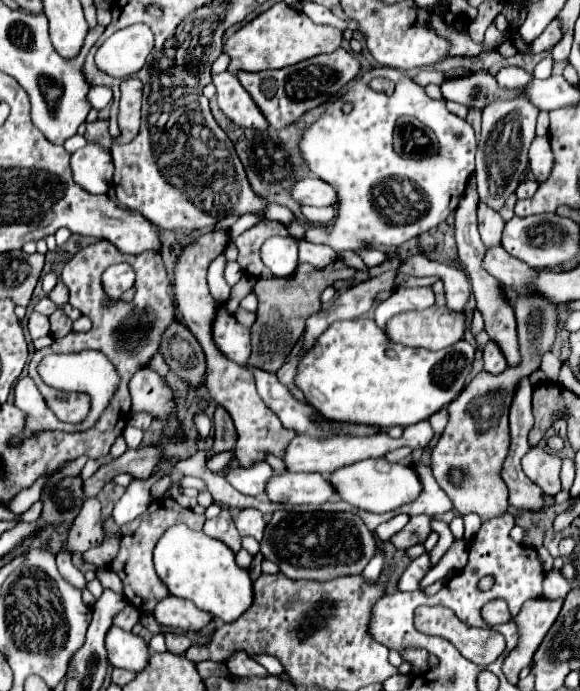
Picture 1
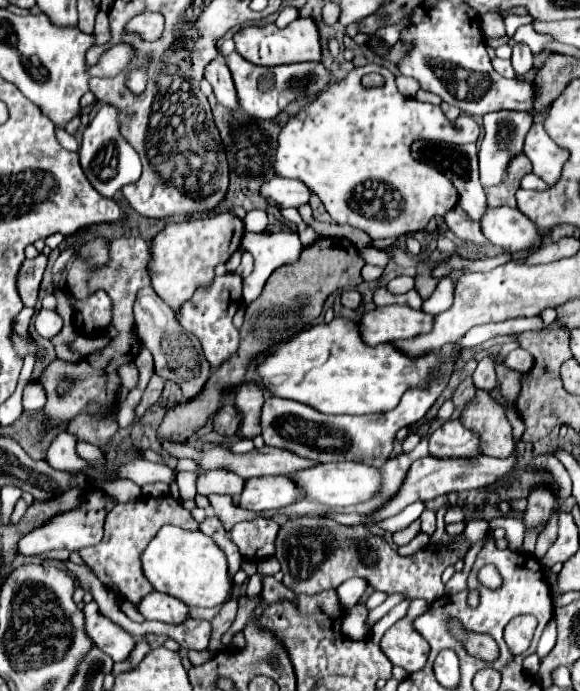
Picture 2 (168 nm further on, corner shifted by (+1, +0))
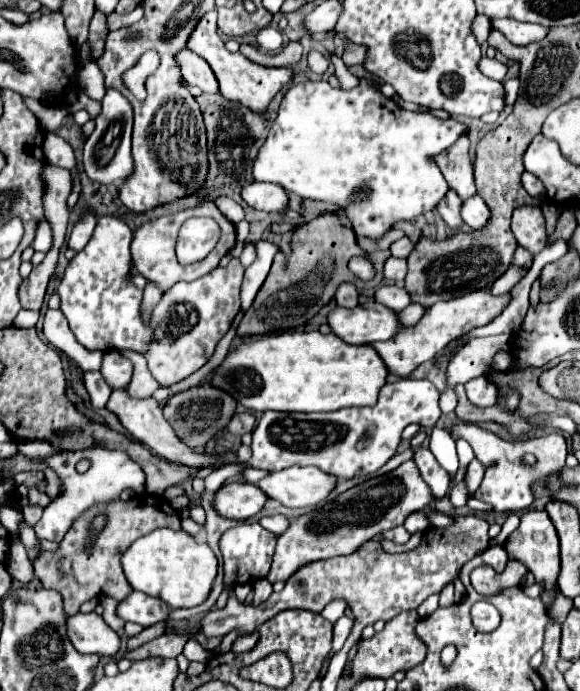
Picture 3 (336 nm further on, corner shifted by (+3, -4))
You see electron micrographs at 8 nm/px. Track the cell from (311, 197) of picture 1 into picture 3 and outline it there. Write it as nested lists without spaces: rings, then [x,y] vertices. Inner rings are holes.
[[[253,182],[243,188],[241,196],[251,208],[265,212],[281,212],[289,204],[289,194],[271,182]]]

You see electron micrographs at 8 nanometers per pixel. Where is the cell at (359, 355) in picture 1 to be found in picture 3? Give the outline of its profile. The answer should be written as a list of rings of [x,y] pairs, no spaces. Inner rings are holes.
[[[288,330],[241,344],[215,368],[211,384],[257,412],[335,412],[351,406],[373,406],[387,376],[385,362],[369,344],[351,346],[333,332]]]

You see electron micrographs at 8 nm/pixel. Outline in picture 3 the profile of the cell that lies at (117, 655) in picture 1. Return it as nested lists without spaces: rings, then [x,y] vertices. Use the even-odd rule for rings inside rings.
[[[79,612],[75,616],[69,616],[67,630],[73,646],[83,654],[99,654],[105,658],[113,658],[121,648],[119,634],[111,630],[105,620],[95,612]]]

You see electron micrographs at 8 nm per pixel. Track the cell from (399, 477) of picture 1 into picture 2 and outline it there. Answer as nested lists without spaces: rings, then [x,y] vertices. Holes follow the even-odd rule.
[[[329,462],[329,464],[315,464],[311,468],[299,470],[293,476],[293,480],[303,490],[305,498],[311,498],[325,506],[349,506],[349,504],[365,502],[377,492],[381,482],[381,472],[379,468],[371,468],[357,462]]]

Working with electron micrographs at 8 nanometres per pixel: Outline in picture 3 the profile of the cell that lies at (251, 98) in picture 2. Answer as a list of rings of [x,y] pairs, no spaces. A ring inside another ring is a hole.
[[[213,12],[205,14],[199,20],[195,32],[189,38],[187,48],[209,62],[209,66],[213,68],[213,72],[219,80],[219,90],[227,100],[237,102],[245,108],[251,108],[255,114],[265,112],[267,106],[271,104],[271,100],[277,96],[277,92],[293,80],[291,68],[265,68],[265,66],[259,66],[259,64],[253,64],[251,60],[247,60],[241,52],[229,52],[221,40],[221,36],[215,30],[215,14]]]

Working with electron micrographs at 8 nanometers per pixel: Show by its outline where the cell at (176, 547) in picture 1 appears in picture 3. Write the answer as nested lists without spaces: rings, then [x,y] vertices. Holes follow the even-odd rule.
[[[159,528],[135,540],[121,558],[129,584],[149,596],[165,600],[171,608],[193,608],[207,600],[217,576],[217,556],[209,544],[199,544],[183,530]]]

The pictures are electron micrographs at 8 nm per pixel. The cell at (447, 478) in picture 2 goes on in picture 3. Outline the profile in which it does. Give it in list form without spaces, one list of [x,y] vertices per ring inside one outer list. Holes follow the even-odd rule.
[[[407,460],[397,470],[371,478],[347,490],[337,500],[327,502],[323,508],[317,508],[291,522],[291,526],[277,538],[273,566],[267,574],[267,580],[269,582],[287,580],[299,566],[307,562],[351,554],[363,542],[403,524],[407,514],[415,510],[423,510],[431,502],[433,502],[433,494],[427,482],[423,482],[419,468],[415,468],[413,460]]]

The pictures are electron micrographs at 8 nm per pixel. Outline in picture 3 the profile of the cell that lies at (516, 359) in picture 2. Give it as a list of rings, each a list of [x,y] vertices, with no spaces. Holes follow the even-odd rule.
[[[499,352],[499,354],[495,354],[497,358],[493,358],[493,370],[499,370],[499,372],[507,372],[507,370],[511,370],[511,366],[513,366],[513,356],[511,356],[511,352]]]

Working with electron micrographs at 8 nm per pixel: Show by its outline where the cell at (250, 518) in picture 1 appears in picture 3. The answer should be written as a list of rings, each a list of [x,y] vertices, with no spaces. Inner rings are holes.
[[[239,524],[231,530],[227,530],[221,536],[221,554],[225,562],[225,586],[229,584],[253,584],[259,578],[267,576],[267,570],[271,568],[271,556],[275,550],[275,534],[265,530],[261,524]]]

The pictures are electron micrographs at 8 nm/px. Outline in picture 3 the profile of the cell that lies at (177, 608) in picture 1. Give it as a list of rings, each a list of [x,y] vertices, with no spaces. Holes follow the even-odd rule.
[[[133,592],[123,602],[119,602],[117,614],[123,620],[131,620],[147,628],[165,622],[169,618],[169,606],[161,598],[151,598],[143,592]]]

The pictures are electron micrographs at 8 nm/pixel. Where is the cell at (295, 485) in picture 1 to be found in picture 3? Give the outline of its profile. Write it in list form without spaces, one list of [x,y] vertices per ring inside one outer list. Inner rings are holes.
[[[233,482],[215,492],[213,506],[225,518],[249,520],[261,512],[267,500],[269,498],[263,494],[263,490],[259,490],[259,486],[249,482]]]

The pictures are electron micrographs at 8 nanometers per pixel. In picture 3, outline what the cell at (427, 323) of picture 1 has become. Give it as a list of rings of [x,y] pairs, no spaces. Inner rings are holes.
[[[365,302],[351,310],[337,306],[329,312],[329,326],[347,344],[391,340],[403,328],[397,312],[377,302]]]

